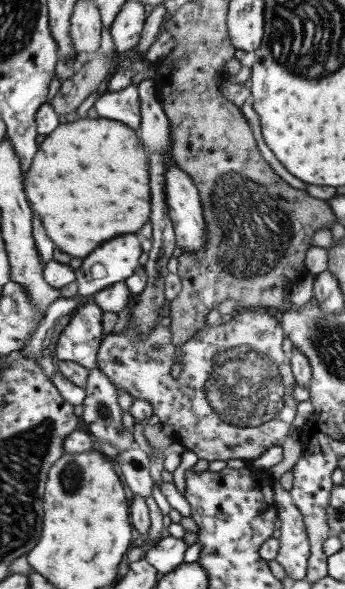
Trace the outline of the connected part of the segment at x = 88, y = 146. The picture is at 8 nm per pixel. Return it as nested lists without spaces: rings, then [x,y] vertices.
[[[99,117],[61,124],[52,134],[45,136],[32,165],[24,180],[29,202],[58,250],[71,258],[84,260],[105,245],[103,242],[127,233],[139,234],[143,226],[152,220],[151,168],[145,146],[137,138],[135,130],[123,122]]]

